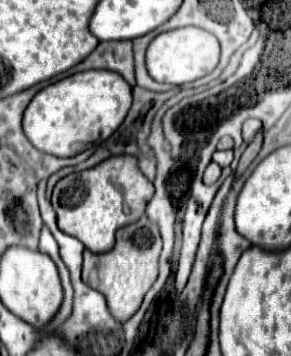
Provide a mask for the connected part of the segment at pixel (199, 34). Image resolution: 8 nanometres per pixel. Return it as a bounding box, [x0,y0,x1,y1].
[146,26,220,84]

